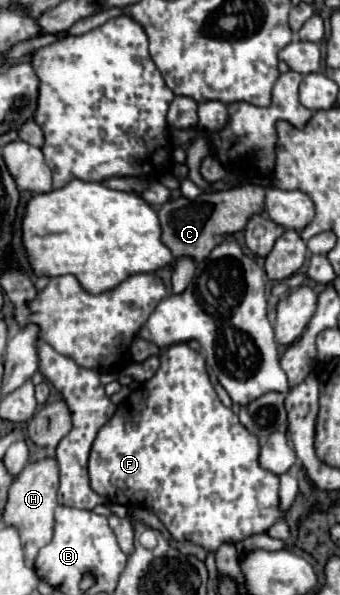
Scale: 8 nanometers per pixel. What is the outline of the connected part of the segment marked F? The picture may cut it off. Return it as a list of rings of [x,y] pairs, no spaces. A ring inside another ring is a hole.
[[[173,344],[169,346],[167,350],[161,352],[161,366],[157,370],[157,374],[151,378],[151,382],[145,382],[143,386],[139,386],[135,392],[137,396],[129,396],[125,402],[119,404],[117,412],[113,414],[113,418],[101,426],[101,430],[97,432],[97,438],[91,446],[91,454],[89,454],[89,480],[91,480],[91,488],[99,494],[99,496],[105,496],[109,502],[115,502],[115,504],[123,504],[123,506],[143,506],[143,508],[149,508],[153,510],[161,522],[165,524],[165,528],[171,532],[171,536],[175,540],[191,540],[199,546],[203,546],[207,552],[215,552],[223,542],[239,542],[247,536],[253,536],[253,534],[261,534],[261,532],[267,532],[269,526],[283,518],[285,514],[279,512],[279,478],[273,474],[273,472],[267,472],[259,466],[257,458],[259,458],[259,442],[255,440],[255,436],[251,436],[241,424],[239,424],[239,418],[237,414],[233,414],[233,410],[225,408],[221,404],[221,400],[217,398],[217,392],[209,380],[209,374],[207,374],[207,368],[205,368],[205,358],[189,348],[187,344]]]

